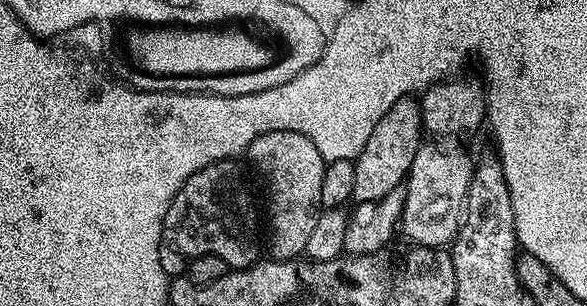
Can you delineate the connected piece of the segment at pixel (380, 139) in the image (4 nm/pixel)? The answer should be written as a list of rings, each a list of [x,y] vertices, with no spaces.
[[[413,97],[401,98],[372,128],[372,136],[368,136],[368,144],[353,159],[356,172],[356,188],[353,201],[379,202],[388,192],[399,189],[410,176],[412,160],[416,160],[418,150],[424,145],[422,129],[422,107]]]

